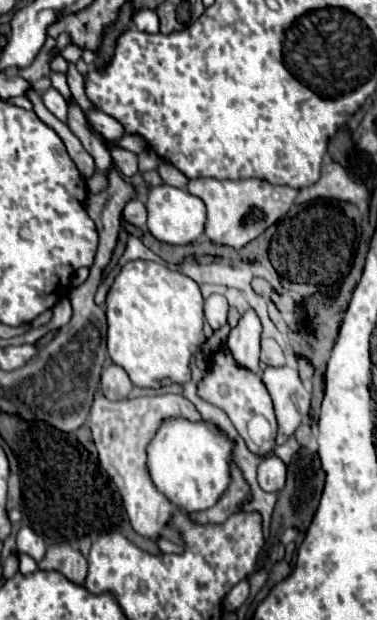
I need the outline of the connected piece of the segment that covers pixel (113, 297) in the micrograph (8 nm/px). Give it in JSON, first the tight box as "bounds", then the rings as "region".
{"bounds":[105,260,205,388],"region":[[[149,260],[127,262],[107,292],[105,314],[107,314],[109,358],[129,374],[133,386],[161,388],[169,384],[183,384],[191,378],[189,360],[201,344],[201,332],[205,322],[203,296],[195,280],[191,280],[181,272],[169,270],[167,266],[161,266],[157,262],[149,262]]]}

